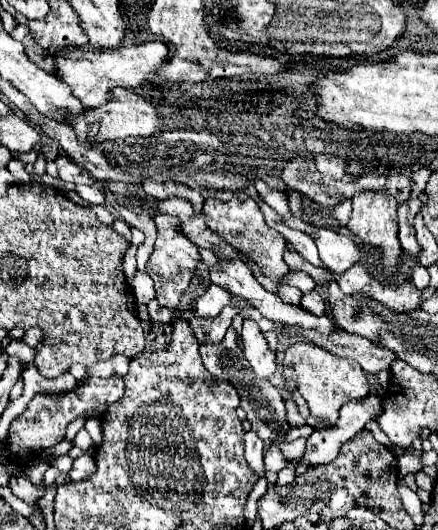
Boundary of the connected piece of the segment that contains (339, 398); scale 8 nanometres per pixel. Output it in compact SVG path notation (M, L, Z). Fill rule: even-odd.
M305 341L293 343L287 347L285 359L283 359L283 375L285 375L285 379L297 381L295 391L299 391L301 397L307 401L307 407L317 421L335 423L339 419L339 409L343 403L359 401L369 395L369 383L367 383L367 377L359 363L337 357L337 355L325 351L323 347L317 347L313 343L305 343ZM307 375L321 375L323 383L317 383L317 387L311 387L311 379L307 383Z

